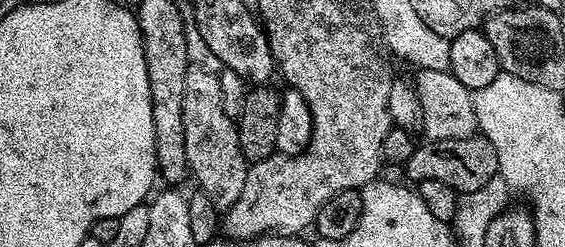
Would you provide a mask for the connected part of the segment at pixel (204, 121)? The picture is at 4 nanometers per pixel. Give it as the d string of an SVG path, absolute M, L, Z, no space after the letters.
M191 66L186 75L182 111L189 170L200 183L201 192L210 197L217 209L226 211L242 193L250 165L242 155L239 126L226 115L222 104L219 76Z

